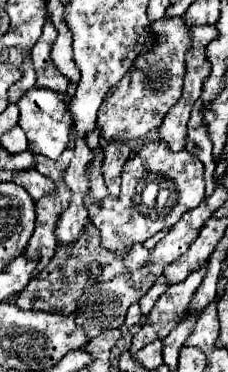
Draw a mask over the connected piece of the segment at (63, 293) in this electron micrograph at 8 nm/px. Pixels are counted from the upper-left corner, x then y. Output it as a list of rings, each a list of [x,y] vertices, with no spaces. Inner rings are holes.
[[[88,224],[84,234],[74,244],[58,244],[56,246],[54,260],[50,260],[50,264],[44,268],[42,274],[38,274],[36,278],[30,280],[30,284],[24,288],[22,294],[18,294],[16,306],[22,310],[44,310],[44,312],[72,314],[86,288],[90,288],[96,282],[108,282],[120,274],[134,272],[134,270],[142,268],[148,260],[150,260],[150,250],[144,248],[142,244],[138,244],[138,248],[134,248],[134,252],[130,252],[130,256],[126,260],[118,260],[118,256],[110,256],[110,252],[106,252],[102,248],[100,236],[98,236],[98,230],[94,228],[94,224]],[[92,262],[100,264],[100,268],[102,268],[100,278],[88,276],[88,266]]]

